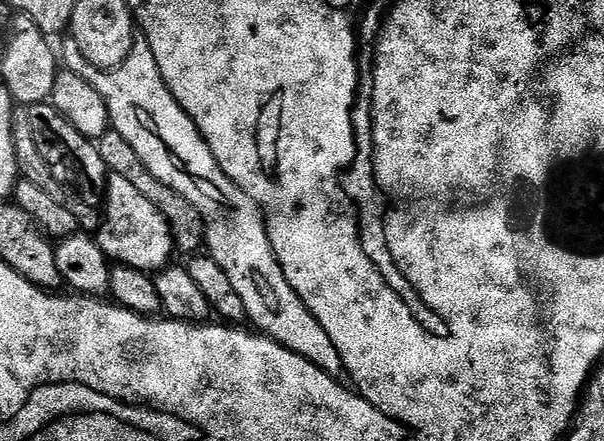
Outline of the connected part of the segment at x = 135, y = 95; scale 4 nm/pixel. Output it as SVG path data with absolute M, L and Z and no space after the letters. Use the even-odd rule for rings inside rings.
M138 35L133 42L130 56L118 68L109 71L93 68L91 62L75 47L69 46L68 48L65 52L66 58L69 59L68 71L87 78L91 82L91 86L95 86L95 90L99 90L99 94L103 94L109 110L112 131L123 134L123 138L127 138L127 142L131 142L131 148L135 150L135 154L139 154L146 170L159 182L171 186L171 190L179 193L201 217L205 240L209 243L208 255L213 256L215 262L219 262L219 266L223 266L227 278L231 278L239 298L243 298L246 317L250 321L253 319L258 324L256 327L264 335L279 342L287 350L307 358L307 362L319 366L324 372L340 373L342 366L339 350L335 350L335 342L331 342L327 330L323 330L323 326L313 317L311 310L299 298L299 294L295 294L291 282L287 282L277 261L275 250L269 241L269 230L261 208L242 188L235 186L231 182L231 178L227 178L227 174L219 166L215 154L211 154L207 142L202 138L201 131L195 126L193 119L179 106L179 102L171 94L167 82L163 82L163 74L159 74L155 54L151 54L151 46L147 42L147 38Z

